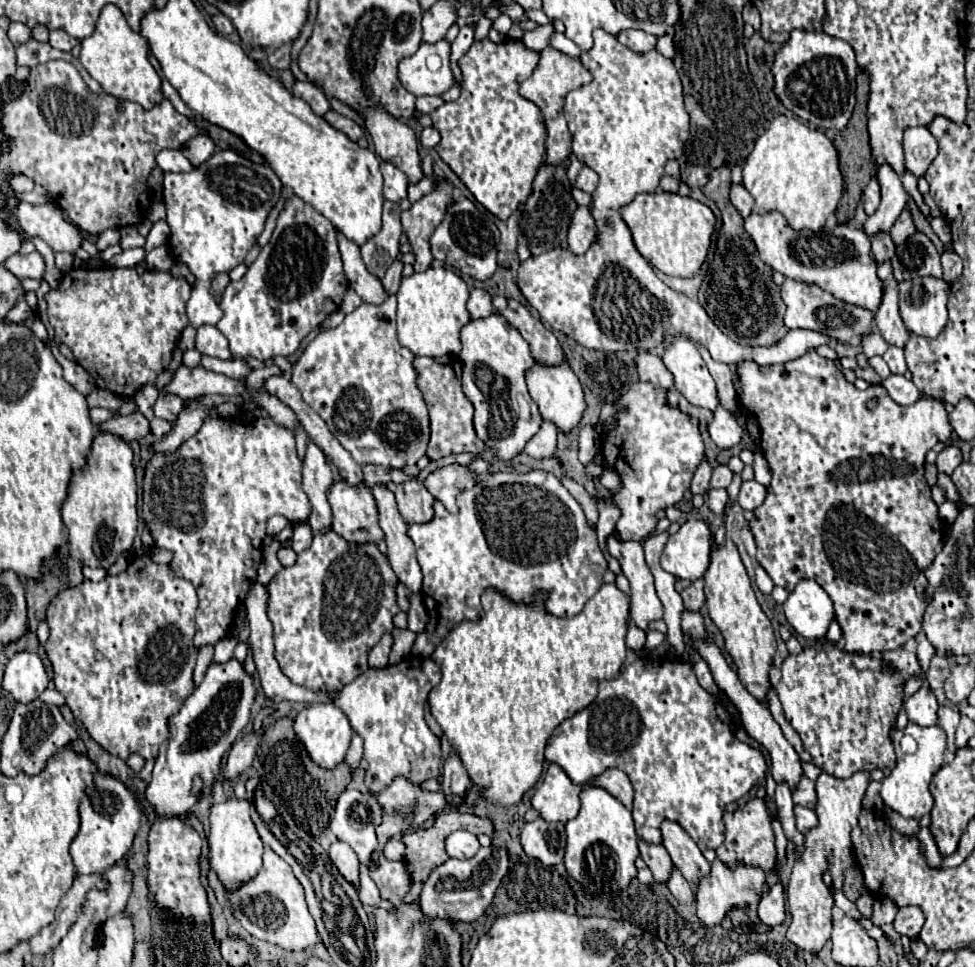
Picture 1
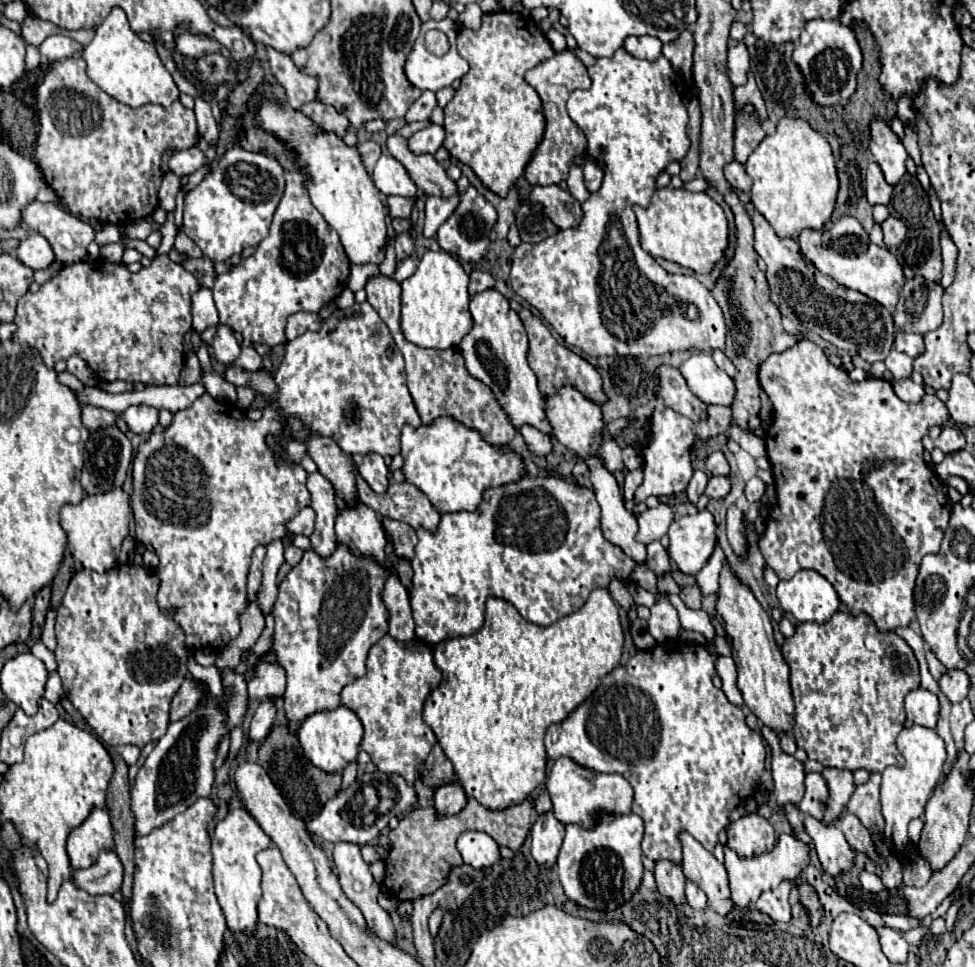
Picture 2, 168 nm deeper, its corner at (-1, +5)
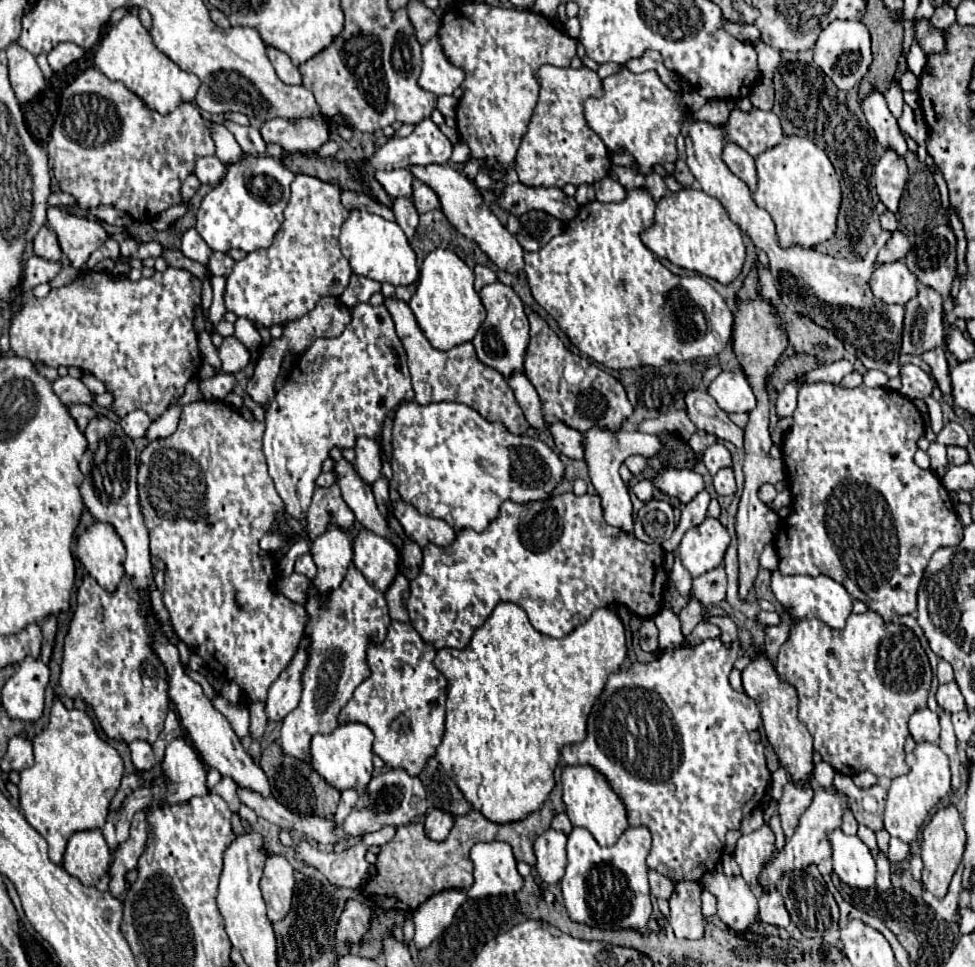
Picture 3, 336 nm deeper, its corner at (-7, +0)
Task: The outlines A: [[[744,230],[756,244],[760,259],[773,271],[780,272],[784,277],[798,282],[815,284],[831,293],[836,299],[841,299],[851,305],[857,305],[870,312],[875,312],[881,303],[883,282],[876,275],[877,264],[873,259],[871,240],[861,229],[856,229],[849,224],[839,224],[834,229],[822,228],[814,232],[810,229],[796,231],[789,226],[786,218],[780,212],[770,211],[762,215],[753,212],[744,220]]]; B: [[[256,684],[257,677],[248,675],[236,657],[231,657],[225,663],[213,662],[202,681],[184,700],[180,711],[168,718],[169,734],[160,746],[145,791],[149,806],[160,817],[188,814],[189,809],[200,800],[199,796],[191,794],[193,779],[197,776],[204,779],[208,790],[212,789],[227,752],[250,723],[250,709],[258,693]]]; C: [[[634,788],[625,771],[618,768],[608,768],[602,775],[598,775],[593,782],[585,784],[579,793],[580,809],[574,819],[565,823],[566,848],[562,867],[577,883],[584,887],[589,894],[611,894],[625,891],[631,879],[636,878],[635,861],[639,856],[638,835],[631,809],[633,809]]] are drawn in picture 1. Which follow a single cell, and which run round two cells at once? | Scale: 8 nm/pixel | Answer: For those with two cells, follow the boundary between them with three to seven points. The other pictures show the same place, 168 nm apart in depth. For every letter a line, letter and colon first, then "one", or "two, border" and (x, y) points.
A: one
B: one
C: two, border (592, 783), (603, 787), (630, 810)

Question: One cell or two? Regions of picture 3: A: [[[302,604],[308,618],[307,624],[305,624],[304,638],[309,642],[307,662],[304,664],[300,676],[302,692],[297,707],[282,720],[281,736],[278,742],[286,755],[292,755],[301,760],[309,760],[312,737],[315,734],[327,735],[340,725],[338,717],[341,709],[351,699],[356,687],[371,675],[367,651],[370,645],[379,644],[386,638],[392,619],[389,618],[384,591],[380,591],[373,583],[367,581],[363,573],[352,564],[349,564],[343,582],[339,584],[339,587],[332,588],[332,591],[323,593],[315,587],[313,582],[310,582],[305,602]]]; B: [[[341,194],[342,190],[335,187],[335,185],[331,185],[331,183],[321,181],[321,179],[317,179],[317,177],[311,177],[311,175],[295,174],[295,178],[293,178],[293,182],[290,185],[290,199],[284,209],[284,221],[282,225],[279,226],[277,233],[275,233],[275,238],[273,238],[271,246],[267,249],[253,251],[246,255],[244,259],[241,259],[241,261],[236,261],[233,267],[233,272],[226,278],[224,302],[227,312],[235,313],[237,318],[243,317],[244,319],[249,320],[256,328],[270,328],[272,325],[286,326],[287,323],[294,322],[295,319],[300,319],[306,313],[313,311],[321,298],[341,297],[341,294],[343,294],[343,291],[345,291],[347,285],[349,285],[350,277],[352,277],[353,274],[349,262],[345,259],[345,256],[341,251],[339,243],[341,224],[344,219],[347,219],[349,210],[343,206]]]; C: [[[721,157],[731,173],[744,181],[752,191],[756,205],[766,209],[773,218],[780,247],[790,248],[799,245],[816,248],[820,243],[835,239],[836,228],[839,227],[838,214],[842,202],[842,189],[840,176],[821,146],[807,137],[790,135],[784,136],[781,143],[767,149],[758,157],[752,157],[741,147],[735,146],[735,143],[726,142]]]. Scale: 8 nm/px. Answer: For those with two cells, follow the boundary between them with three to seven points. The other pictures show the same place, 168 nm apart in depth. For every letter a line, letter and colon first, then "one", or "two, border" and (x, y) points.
A: one
B: one
C: two, border (754, 157), (757, 185), (753, 192)

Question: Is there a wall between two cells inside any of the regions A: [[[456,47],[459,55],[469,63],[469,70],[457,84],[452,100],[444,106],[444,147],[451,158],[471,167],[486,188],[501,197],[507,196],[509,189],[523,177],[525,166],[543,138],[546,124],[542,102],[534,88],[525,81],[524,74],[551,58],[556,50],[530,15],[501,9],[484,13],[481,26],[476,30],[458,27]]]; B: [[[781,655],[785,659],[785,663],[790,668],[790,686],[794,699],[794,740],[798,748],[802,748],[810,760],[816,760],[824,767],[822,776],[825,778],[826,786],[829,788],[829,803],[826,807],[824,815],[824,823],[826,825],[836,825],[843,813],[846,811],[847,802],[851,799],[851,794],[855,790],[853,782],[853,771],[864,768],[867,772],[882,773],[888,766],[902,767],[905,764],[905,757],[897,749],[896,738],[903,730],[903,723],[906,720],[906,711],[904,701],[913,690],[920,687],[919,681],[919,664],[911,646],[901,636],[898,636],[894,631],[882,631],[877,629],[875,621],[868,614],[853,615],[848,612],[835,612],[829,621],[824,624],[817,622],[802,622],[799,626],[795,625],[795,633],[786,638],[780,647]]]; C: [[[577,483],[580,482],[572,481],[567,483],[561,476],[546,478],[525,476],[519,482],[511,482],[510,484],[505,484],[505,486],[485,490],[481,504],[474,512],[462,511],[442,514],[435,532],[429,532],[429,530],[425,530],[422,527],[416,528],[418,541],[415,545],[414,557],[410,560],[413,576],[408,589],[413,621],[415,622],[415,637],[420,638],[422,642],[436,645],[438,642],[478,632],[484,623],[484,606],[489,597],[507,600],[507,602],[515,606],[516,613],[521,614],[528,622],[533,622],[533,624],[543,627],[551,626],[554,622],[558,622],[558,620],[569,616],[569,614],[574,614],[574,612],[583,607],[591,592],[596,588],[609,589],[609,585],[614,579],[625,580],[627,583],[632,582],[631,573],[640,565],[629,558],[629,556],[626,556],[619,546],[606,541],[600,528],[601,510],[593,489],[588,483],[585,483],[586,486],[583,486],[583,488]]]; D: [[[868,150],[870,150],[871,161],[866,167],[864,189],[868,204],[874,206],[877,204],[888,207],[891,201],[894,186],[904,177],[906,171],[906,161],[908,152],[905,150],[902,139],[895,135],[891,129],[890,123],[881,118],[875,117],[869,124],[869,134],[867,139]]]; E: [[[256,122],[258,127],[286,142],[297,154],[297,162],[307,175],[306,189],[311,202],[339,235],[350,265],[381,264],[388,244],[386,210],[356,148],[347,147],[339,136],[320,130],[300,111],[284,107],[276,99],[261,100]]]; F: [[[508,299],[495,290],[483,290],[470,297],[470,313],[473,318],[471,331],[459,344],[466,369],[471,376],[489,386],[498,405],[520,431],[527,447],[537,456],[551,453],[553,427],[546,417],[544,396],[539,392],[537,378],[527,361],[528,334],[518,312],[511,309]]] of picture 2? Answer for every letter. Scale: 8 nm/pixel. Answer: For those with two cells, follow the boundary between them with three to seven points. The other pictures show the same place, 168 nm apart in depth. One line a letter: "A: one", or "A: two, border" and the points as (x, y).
A: one
B: two, border (824, 767), (838, 767), (840, 769), (848, 769), (851, 772)
C: one
D: two, border (871, 160), (880, 167), (884, 179), (893, 186)
E: one
F: two, border (518, 429), (523, 424), (530, 424), (550, 436)

